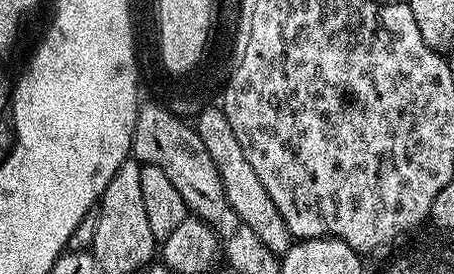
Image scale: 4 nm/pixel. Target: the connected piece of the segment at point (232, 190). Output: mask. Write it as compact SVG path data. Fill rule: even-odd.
M206 104L197 112L196 129L208 156L212 158L212 164L216 166L216 172L219 173L224 196L232 212L236 212L236 216L240 216L240 220L248 224L248 228L252 228L256 236L260 236L260 244L264 244L264 248L268 248L273 254L284 255L290 251L292 235L276 212L268 192L264 192L264 184L260 184L256 172L252 172L252 164L244 160L244 152L240 152L240 144L236 144L236 136L232 132L232 124L228 124L228 116L224 116L221 105L212 105Z

